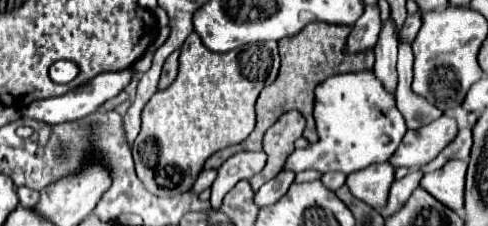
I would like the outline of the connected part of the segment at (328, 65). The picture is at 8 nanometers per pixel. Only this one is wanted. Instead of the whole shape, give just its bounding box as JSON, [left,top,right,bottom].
[206,22,374,170]

